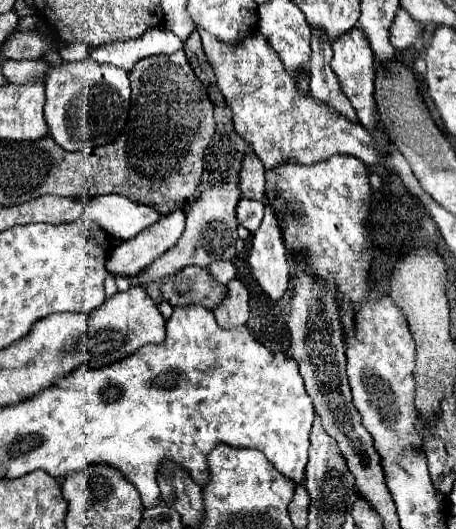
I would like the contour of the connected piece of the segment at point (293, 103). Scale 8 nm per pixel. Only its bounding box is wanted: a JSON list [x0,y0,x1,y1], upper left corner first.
[198,29,380,169]

